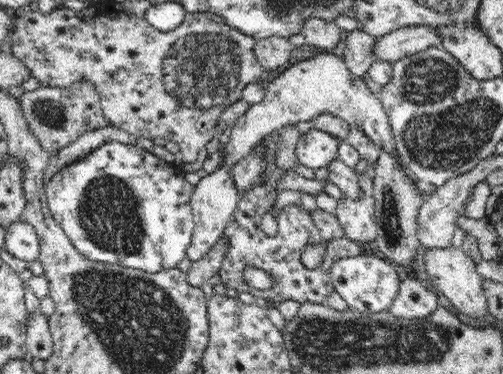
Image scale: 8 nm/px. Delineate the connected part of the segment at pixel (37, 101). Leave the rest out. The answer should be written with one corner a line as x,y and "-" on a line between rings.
75,84
66,88
40,86
33,91
24,92
18,100
28,127
38,138
41,146
51,153
74,143
86,131
110,125
104,117
100,96
91,84
80,89
77,89

